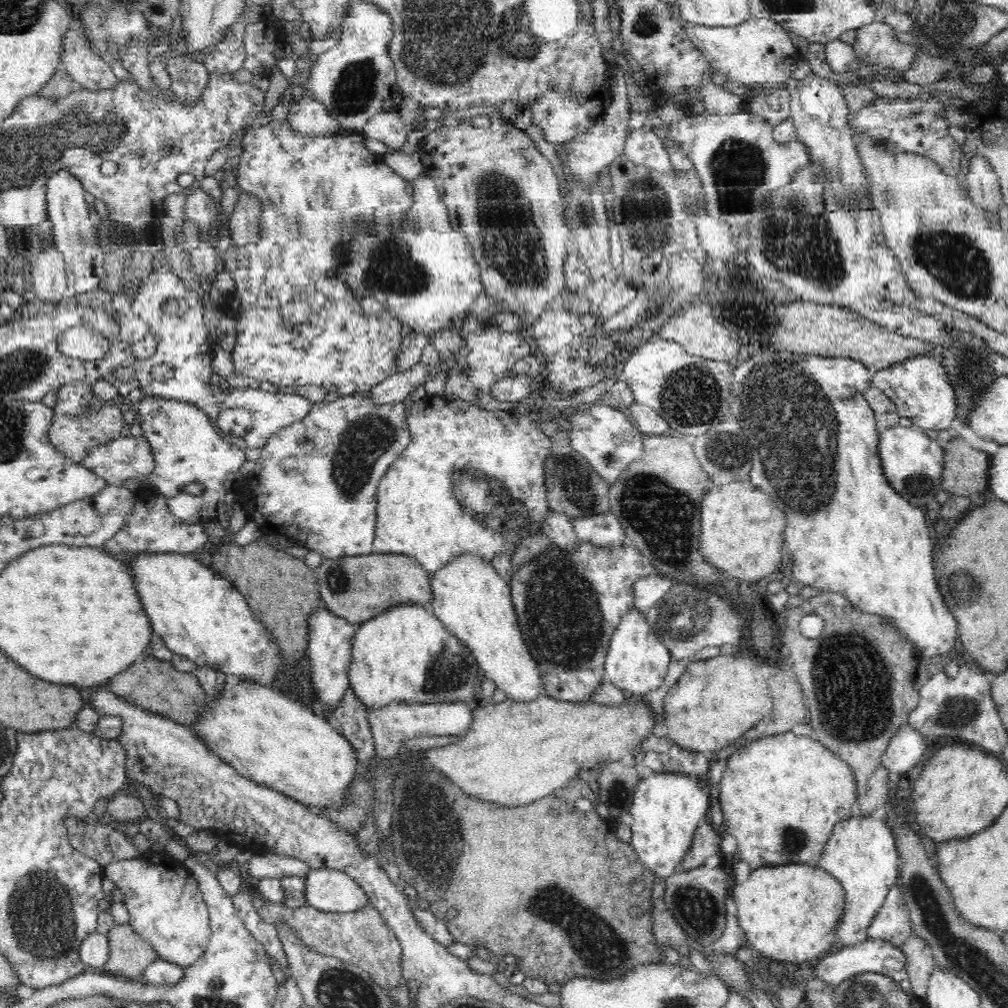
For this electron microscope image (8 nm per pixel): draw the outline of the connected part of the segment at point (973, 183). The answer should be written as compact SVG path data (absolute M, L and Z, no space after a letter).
M976 155L969 161L970 172L967 175L966 187L968 196L976 206L991 213L998 213L1000 206L1004 204L999 177L986 157Z

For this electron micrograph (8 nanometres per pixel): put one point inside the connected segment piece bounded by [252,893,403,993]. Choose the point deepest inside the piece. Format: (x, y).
(362, 938)

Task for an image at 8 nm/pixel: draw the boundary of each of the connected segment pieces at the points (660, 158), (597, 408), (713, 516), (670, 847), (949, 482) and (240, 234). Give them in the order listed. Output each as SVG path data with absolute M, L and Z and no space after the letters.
M650 125L634 129L628 135L623 153L627 153L636 165L646 165L650 169L659 170L660 173L673 168L664 149L664 141Z
M589 404L586 412L574 412L567 423L570 424L572 448L610 485L620 478L630 463L643 457L645 434L629 419L626 411L607 405Z
M750 480L736 481L726 486L714 485L702 500L702 534L700 534L700 554L708 564L728 572L738 580L762 580L778 570L782 562L782 534L786 528L786 516L774 506L768 494L756 490Z
M654 772L648 778L640 779L636 784L634 800L627 818L631 822L631 845L637 852L639 861L646 865L650 872L665 880L674 874L674 870L686 850L690 848L692 836L698 828L700 820L710 813L711 790L704 777L684 772Z
M964 438L942 444L945 450L942 486L939 489L970 496L987 490L992 455L976 450Z
M241 192L234 212L229 216L229 234L233 244L247 245L259 240L261 200L255 194Z

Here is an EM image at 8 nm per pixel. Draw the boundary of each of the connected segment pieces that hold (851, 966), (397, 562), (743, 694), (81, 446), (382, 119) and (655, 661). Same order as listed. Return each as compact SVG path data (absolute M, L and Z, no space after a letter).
M866 939L862 943L852 946L841 947L826 954L818 961L814 968L814 974L820 981L824 981L827 985L833 988L838 987L851 976L862 973L876 973L889 976L901 990L906 993L913 993L909 974L907 973L906 956L902 953L901 947L886 943L882 939Z
M365 553L357 556L342 556L324 559L316 569L317 591L323 604L336 616L359 626L390 605L402 601L416 601L430 607L432 598L431 577L420 563L408 556L395 553Z
M736 654L720 655L708 660L693 659L663 698L667 735L682 748L705 754L718 753L738 740L744 732L754 728L760 718L770 716L774 700L767 678L767 667L754 657Z
M84 383L67 384L67 386L60 387L56 395L57 403L54 407L55 419L49 430L49 439L51 443L59 449L61 454L75 461L76 464L80 465L81 457L84 456L90 448L102 446L108 444L111 440L116 440L116 438L128 436L130 425L124 421L121 409L118 407L120 405L120 399L109 401L101 400L93 394L92 387L85 386Z
M382 112L366 122L362 134L380 140L387 147L401 150L407 148L406 134L409 129L398 113Z
M632 608L622 616L609 644L605 659L605 678L626 692L628 697L645 695L662 686L670 660L670 650L659 640L647 620L646 612Z

